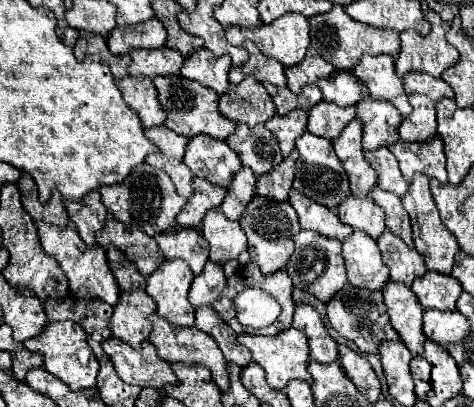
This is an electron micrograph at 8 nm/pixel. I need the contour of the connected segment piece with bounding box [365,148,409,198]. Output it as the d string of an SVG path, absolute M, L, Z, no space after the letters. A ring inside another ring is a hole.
M379 148L379 150L373 150L373 152L365 152L365 160L369 160L369 164L379 174L377 186L381 190L393 192L399 198L403 198L409 192L409 184L401 176L401 170L397 166L397 158L393 156L393 152L389 152L389 148Z

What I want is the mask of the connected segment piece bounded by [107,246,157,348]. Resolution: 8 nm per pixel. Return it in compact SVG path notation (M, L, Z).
M109 246L107 248L107 260L109 260L109 268L111 272L115 274L117 278L117 284L119 284L119 302L115 306L115 312L113 312L113 318L111 318L111 332L113 336L117 336L119 340L123 340L125 344L129 344L131 348L137 348L141 346L149 336L151 336L151 322L149 322L149 316L155 314L157 310L157 304L155 300L145 292L145 286L147 286L147 280L137 272L135 264L131 260L125 258L125 254L121 250L117 250L115 246Z

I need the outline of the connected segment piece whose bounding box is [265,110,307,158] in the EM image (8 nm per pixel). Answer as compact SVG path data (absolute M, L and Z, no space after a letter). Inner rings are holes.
M293 110L285 116L273 116L269 122L265 122L265 128L279 140L281 154L285 158L295 148L295 140L307 132L307 112Z

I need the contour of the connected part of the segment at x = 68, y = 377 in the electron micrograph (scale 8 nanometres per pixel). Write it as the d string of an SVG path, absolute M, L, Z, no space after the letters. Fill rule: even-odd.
M63 320L57 324L47 324L45 330L37 336L31 338L23 344L27 350L33 352L41 352L45 358L45 370L51 372L53 376L57 376L59 380L63 380L71 390L87 390L87 388L95 388L95 378L99 372L99 362L93 356L89 344L87 344L87 334L85 330L71 320Z

